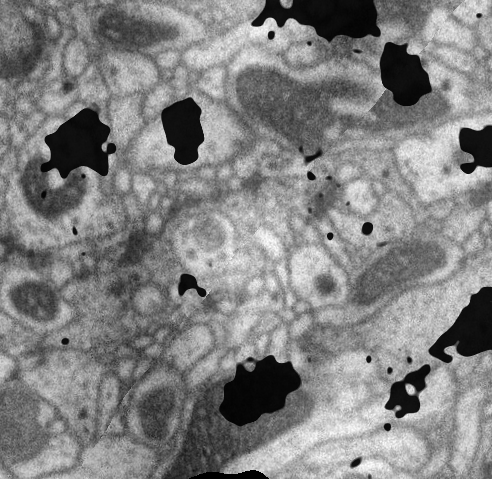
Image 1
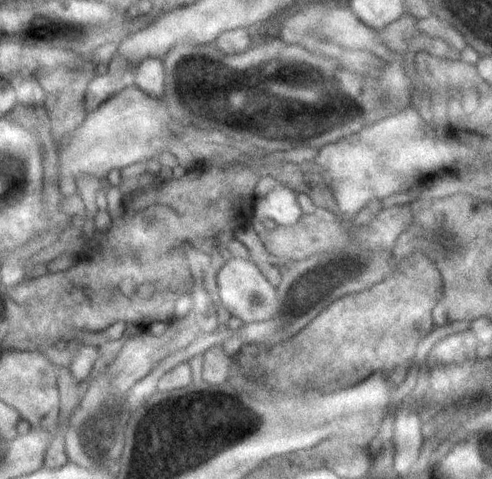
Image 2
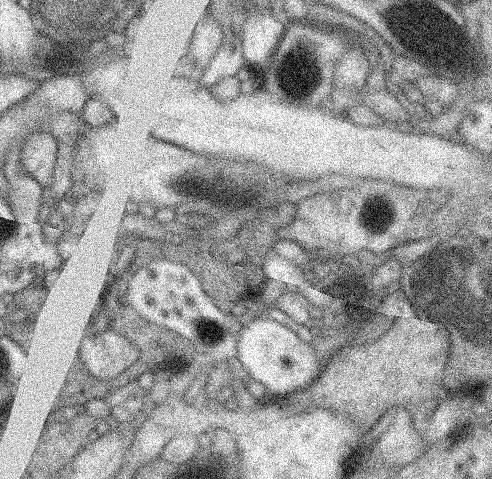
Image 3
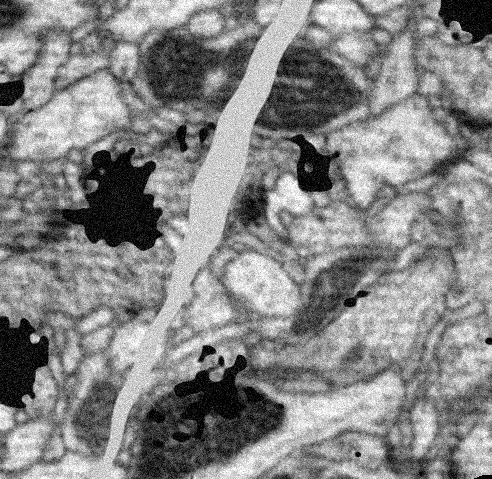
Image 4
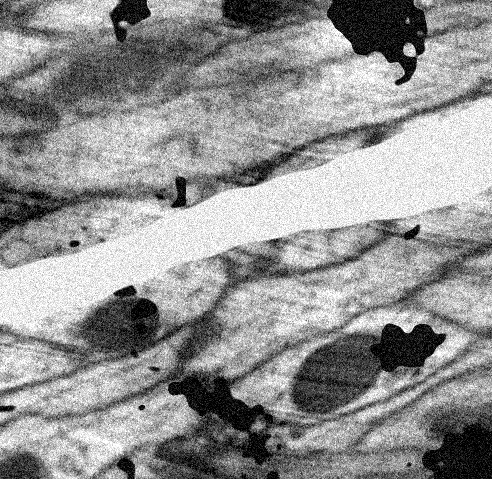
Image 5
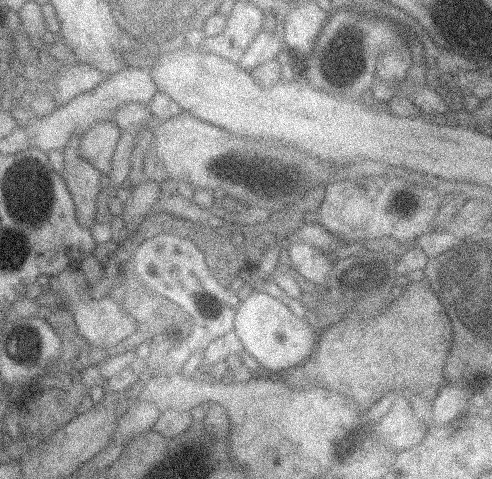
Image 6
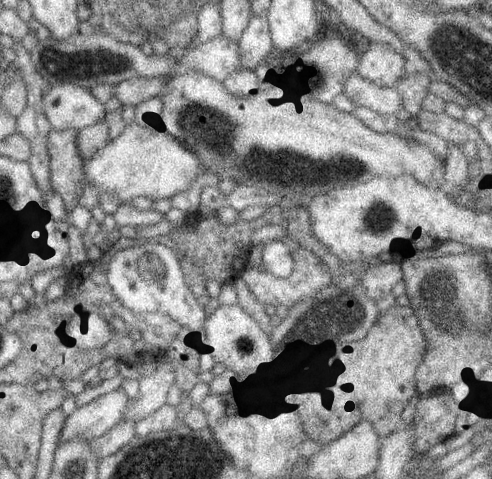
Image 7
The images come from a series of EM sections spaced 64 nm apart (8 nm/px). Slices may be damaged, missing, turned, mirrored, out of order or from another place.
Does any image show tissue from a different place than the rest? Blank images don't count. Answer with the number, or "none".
5

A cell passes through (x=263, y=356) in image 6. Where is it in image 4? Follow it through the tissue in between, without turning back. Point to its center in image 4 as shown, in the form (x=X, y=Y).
(x=256, y=280)

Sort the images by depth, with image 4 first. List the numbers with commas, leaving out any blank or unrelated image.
4, 2, 1, 7, 3, 6

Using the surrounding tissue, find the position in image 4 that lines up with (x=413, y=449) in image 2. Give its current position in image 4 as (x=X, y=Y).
(x=431, y=435)

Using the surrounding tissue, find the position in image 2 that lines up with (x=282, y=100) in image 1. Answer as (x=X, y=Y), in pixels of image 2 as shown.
(x=219, y=88)

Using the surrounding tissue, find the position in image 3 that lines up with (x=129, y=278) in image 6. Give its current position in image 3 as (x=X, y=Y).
(x=128, y=309)

